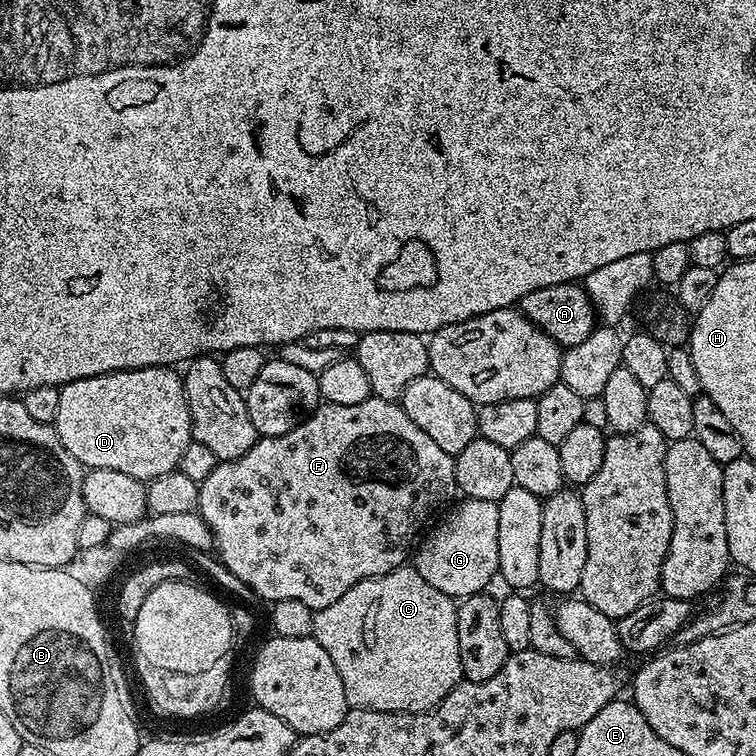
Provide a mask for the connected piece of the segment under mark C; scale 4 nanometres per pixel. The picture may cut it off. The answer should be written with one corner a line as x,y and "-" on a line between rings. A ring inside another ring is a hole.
415,567
395,568
390,574
350,586
338,602
319,609
314,618
312,635
318,646
330,654
330,662
342,678
349,708
369,708
383,712
424,712
440,703
453,686
460,683
458,654
457,601
442,594
416,573

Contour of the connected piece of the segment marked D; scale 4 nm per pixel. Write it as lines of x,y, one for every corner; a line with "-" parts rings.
165,366
163,368
135,368
134,370
126,370
125,372
98,374
94,378
82,378
81,380
75,380
74,382
63,385
60,388
58,418
54,427
58,438
62,442
62,446
66,446
66,450
70,450
70,454
74,454
74,458
78,458
78,462
83,464
85,469
101,468
102,470
119,470
122,474
130,474
130,478
145,482
158,478
162,474
170,474
171,472
177,471
180,467
182,453
185,452
188,443
193,440
192,419
190,418
190,410
186,402
186,394
184,393
184,378
172,366

